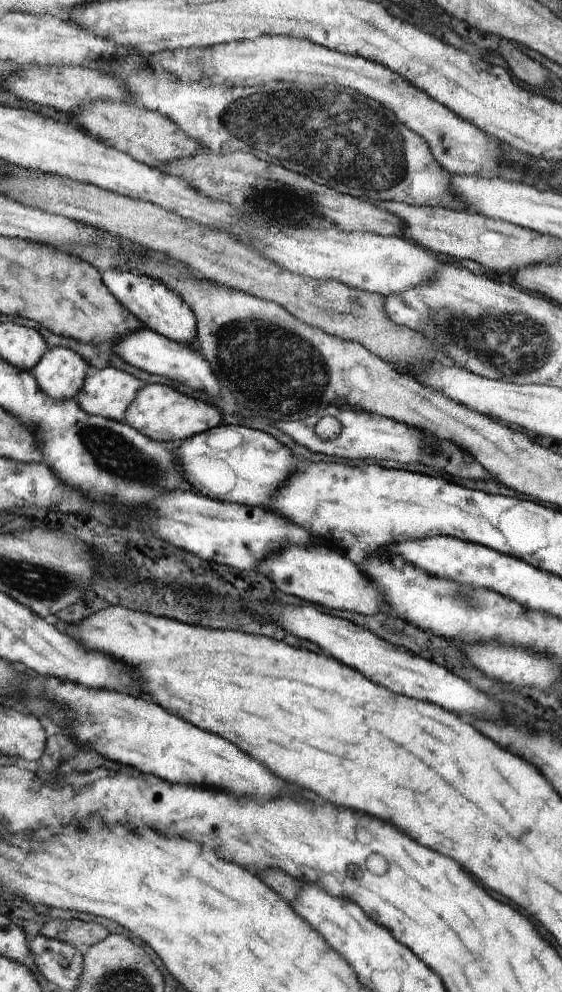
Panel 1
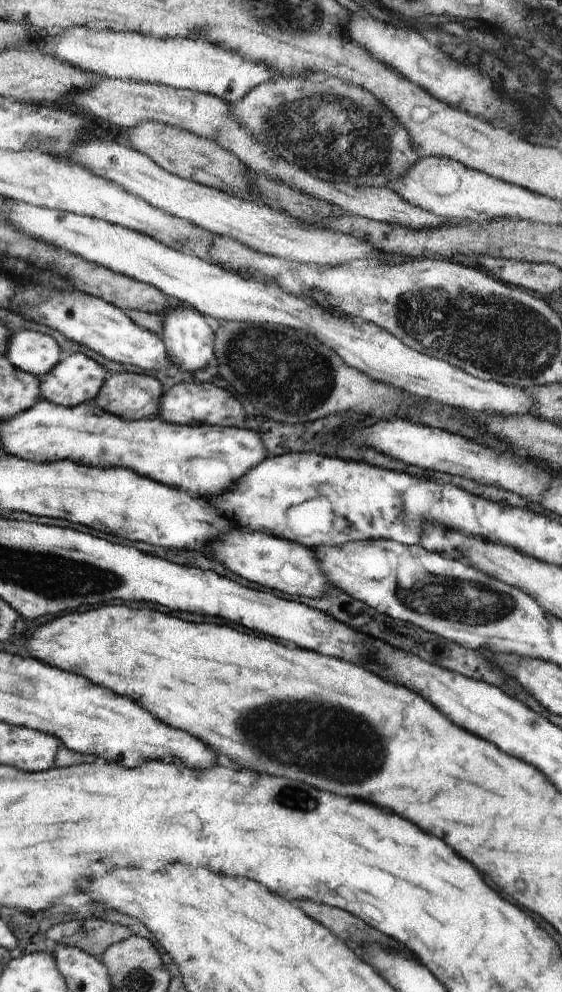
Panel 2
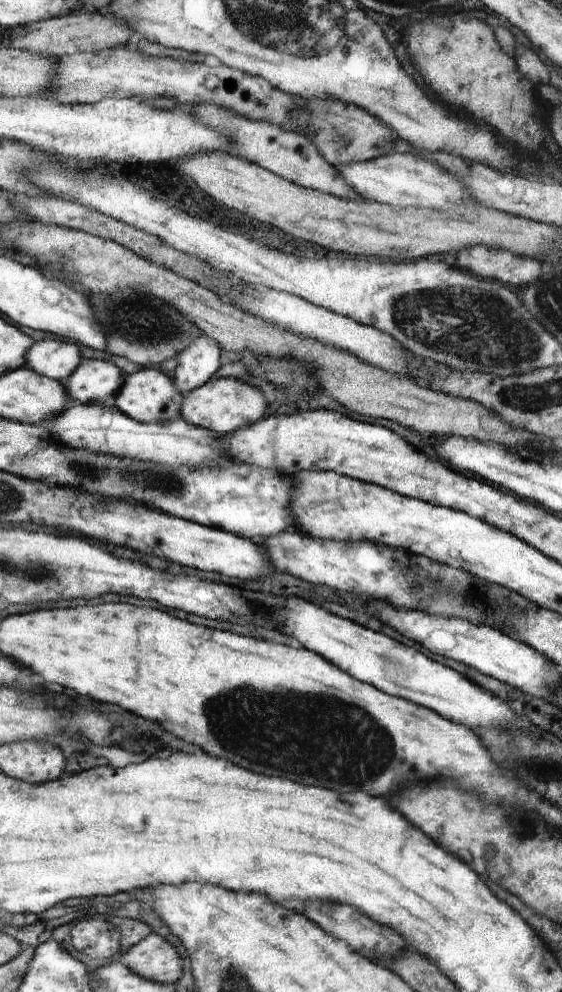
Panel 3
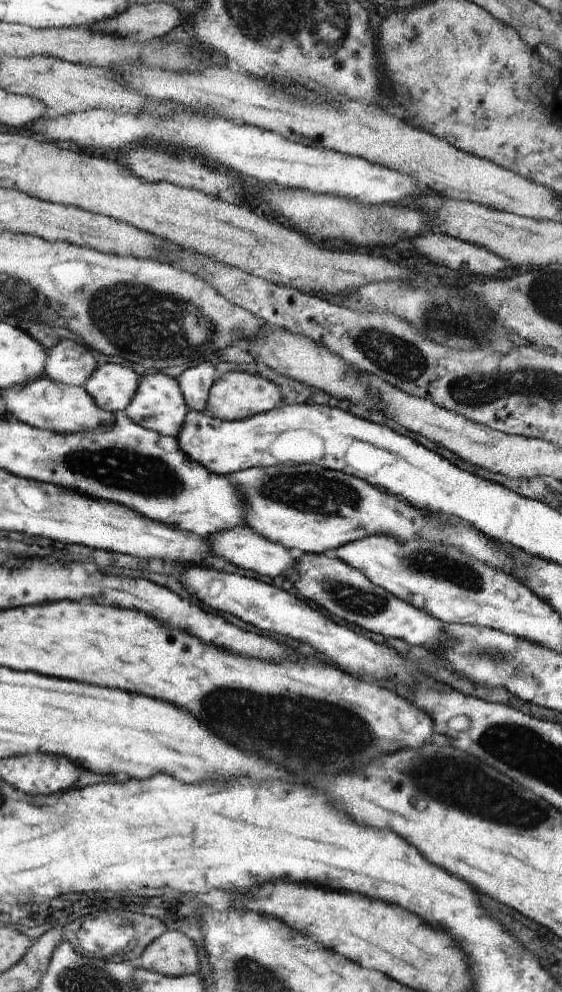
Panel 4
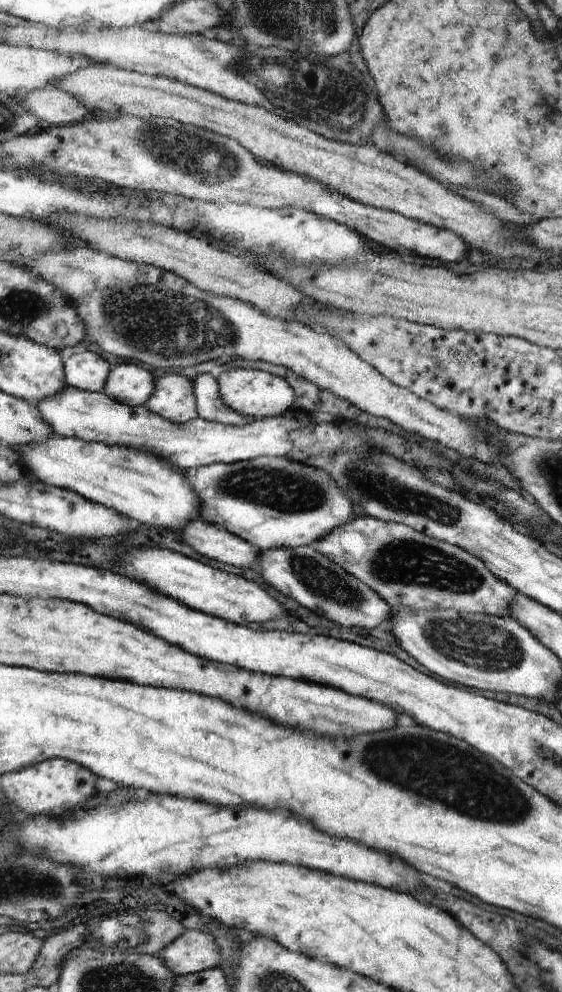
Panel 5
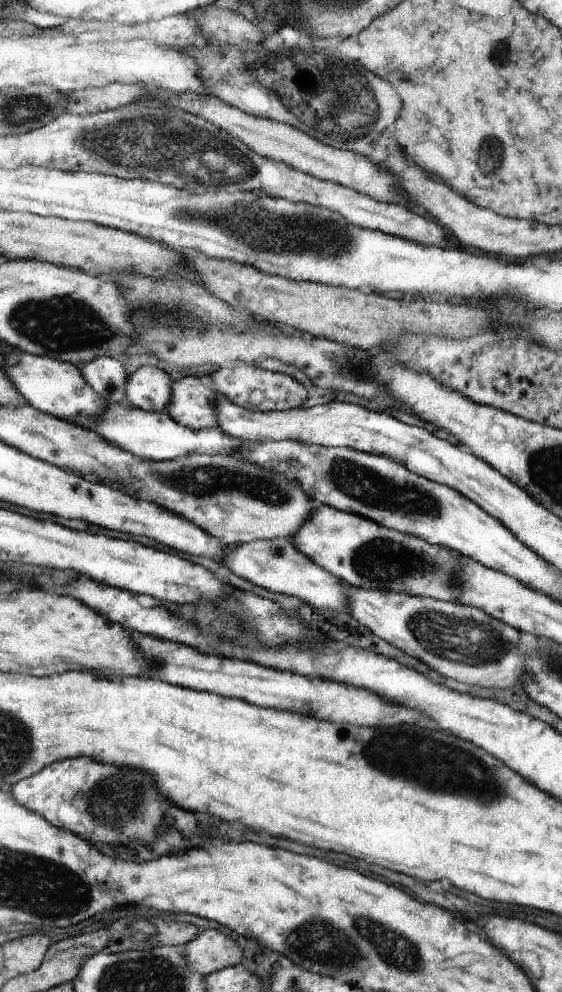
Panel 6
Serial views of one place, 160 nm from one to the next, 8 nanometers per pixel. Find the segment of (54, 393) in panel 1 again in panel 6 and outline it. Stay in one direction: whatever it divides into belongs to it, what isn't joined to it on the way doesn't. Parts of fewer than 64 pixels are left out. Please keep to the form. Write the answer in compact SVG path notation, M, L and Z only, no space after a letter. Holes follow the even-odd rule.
M142 365L126 380L125 398L132 407L162 413L171 404L173 386L166 372Z

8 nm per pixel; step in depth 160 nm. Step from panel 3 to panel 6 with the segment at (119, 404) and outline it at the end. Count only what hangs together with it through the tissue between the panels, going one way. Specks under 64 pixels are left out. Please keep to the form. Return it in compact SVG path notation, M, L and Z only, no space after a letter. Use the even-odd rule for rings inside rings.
M187 377L174 382L173 398L166 412L171 419L192 431L216 429L217 393L206 388L198 377Z

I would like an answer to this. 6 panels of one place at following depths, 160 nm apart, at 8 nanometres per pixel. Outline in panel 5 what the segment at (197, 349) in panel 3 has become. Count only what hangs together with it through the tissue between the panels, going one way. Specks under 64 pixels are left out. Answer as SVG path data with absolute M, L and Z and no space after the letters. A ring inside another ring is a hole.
M199 374L194 378L194 398L198 406L198 417L206 421L218 422L230 426L242 426L252 422L252 418L242 416L222 402L218 394L217 380L210 374Z

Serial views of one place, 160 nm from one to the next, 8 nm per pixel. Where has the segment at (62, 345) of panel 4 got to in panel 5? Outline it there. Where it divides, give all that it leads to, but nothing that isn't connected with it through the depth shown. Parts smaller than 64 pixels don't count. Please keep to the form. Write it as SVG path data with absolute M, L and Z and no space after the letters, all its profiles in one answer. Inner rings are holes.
M97 351L74 352L65 363L65 383L76 389L104 393L110 364Z

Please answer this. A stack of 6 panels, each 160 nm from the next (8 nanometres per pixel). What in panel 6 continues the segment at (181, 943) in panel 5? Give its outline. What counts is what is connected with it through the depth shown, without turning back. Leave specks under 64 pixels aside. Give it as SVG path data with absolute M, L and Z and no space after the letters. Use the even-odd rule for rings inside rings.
M202 929L194 940L182 947L180 954L184 954L188 966L202 976L240 965L242 960L240 946L218 930Z

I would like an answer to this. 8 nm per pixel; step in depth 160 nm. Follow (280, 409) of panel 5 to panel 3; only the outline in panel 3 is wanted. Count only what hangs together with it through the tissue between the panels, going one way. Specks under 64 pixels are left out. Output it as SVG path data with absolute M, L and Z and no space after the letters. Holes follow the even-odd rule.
M222 377L212 379L184 396L181 416L195 427L208 429L217 435L227 435L260 421L266 406L266 398L259 388L234 377Z

